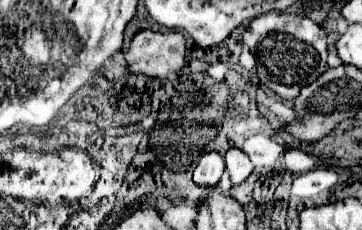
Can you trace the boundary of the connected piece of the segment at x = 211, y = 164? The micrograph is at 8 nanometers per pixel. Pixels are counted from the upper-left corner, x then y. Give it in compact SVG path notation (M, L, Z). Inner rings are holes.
M218 151L206 153L206 155L202 155L202 159L198 161L198 165L194 169L194 181L198 185L214 185L220 181L224 167L226 167L224 159Z

